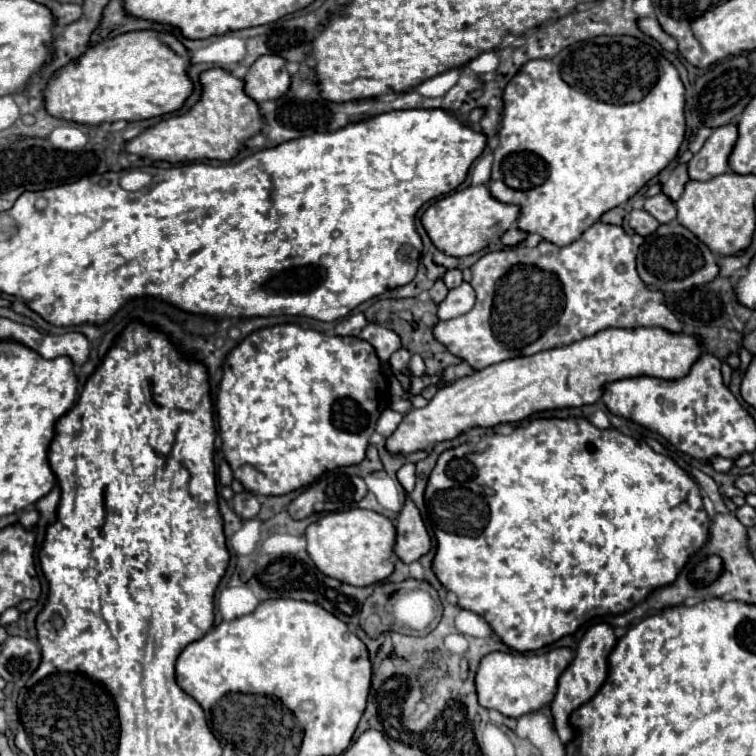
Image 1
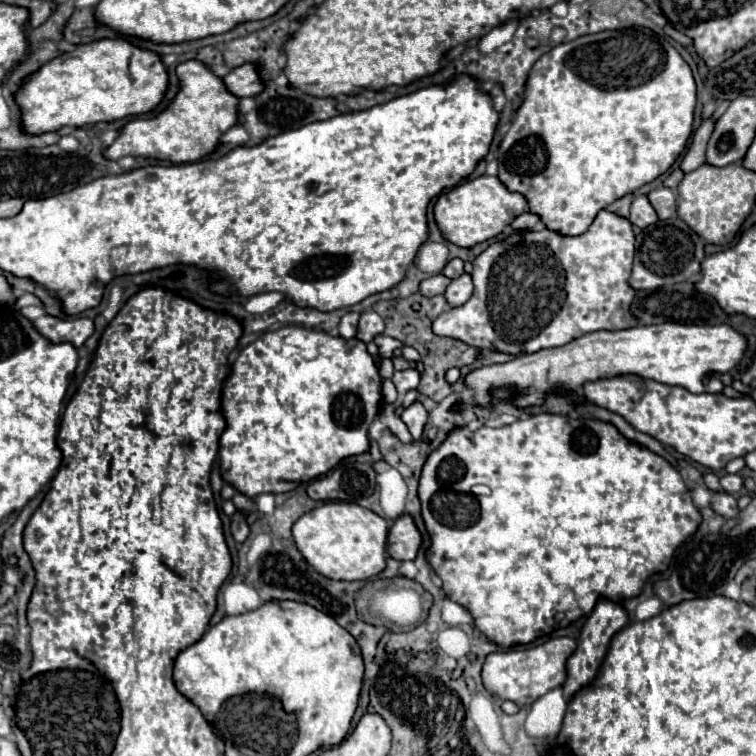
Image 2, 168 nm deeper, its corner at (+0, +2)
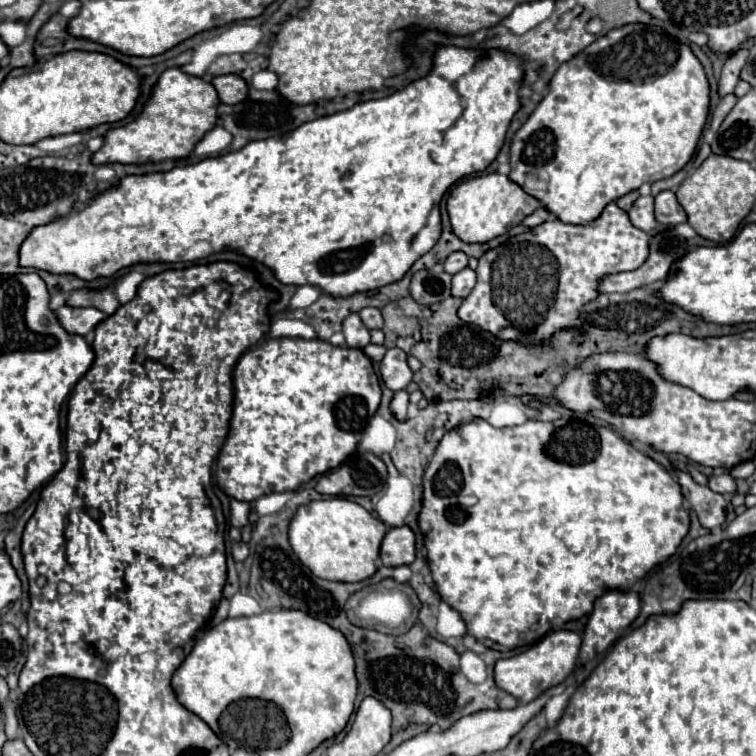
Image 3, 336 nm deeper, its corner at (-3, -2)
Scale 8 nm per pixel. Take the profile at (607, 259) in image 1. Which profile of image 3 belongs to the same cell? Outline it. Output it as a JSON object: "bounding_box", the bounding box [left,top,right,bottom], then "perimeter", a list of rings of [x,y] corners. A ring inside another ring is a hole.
{"bounding_box":[459,202,649,342],"perimeter":[[[615,202],[607,204],[601,216],[587,226],[565,224],[559,218],[551,218],[535,228],[529,228],[527,234],[511,238],[507,244],[487,250],[487,254],[479,258],[477,284],[461,304],[459,318],[483,326],[491,334],[499,334],[499,338],[541,342],[543,338],[551,336],[551,330],[563,330],[563,326],[575,326],[575,322],[579,322],[579,310],[583,302],[589,302],[597,296],[597,282],[605,274],[635,270],[647,260],[647,256],[649,234],[631,226],[627,212]]]}

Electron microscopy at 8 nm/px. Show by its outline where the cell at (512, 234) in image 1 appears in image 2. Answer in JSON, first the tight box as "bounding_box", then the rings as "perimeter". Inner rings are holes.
{"bounding_box":[512,212,540,232],"perimeter":[[[524,212],[524,214],[520,214],[520,216],[512,222],[512,228],[514,228],[516,232],[528,232],[528,230],[534,230],[538,224],[540,224],[540,218],[538,218],[536,214]]]}

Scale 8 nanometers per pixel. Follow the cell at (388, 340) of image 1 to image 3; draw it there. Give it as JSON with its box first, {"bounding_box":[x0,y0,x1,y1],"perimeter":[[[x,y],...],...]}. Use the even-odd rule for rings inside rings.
{"bounding_box":[359,306,383,330],"perimeter":[[[371,306],[361,308],[361,310],[359,310],[359,316],[361,316],[363,324],[365,324],[369,330],[383,326],[383,316],[381,316],[381,310],[379,310],[379,308],[371,308]]]}

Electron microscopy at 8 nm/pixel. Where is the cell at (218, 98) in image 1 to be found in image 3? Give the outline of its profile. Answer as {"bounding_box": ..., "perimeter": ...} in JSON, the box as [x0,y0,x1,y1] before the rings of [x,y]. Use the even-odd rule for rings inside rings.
{"bounding_box":[91,68,217,164],"perimeter":[[[169,68],[159,76],[141,114],[129,124],[105,132],[103,146],[91,156],[91,164],[145,164],[185,158],[203,134],[217,124],[217,104],[217,92],[211,82],[183,74],[179,68]]]}

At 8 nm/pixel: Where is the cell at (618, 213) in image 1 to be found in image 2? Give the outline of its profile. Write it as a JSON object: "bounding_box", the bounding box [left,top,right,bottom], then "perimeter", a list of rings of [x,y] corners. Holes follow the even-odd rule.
{"bounding_box":[606,194,632,218],"perimeter":[[[628,194],[628,196],[624,196],[624,198],[618,198],[616,202],[612,202],[606,210],[608,212],[614,212],[614,214],[618,214],[618,216],[622,216],[622,218],[626,218],[628,216],[628,210],[630,210],[630,202],[632,202],[632,194]]]}

